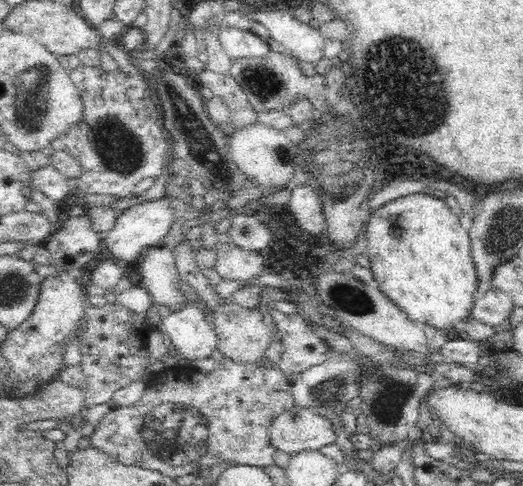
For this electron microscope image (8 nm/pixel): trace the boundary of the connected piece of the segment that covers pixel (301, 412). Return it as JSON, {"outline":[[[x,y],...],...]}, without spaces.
{"outline":[[[293,405],[274,418],[270,425],[270,442],[275,451],[282,450],[291,457],[302,451],[320,450],[335,443],[332,424],[314,408]]]}

